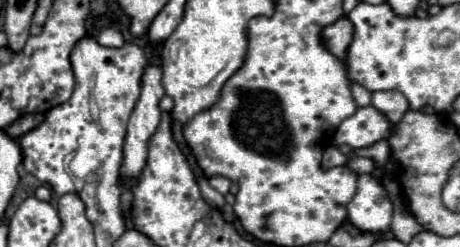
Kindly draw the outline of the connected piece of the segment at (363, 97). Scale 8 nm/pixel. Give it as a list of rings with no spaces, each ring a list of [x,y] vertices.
[[[352,83],[350,87],[352,87],[352,95],[354,95],[354,101],[356,101],[356,105],[358,105],[358,107],[364,107],[364,105],[368,105],[368,103],[370,103],[372,93],[370,93],[368,89],[360,87],[358,83]]]

